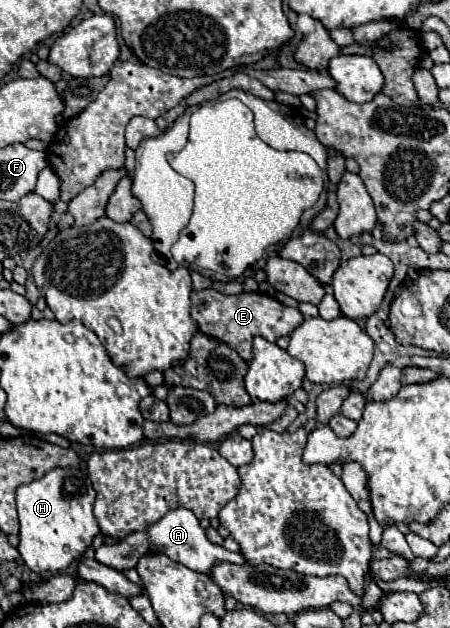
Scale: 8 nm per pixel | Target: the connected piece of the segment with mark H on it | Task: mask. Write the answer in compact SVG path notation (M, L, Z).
M58 467L48 471L42 479L20 485L16 489L16 505L20 519L18 551L28 569L38 575L60 573L78 561L100 533L98 521L92 513L96 491L82 469Z

